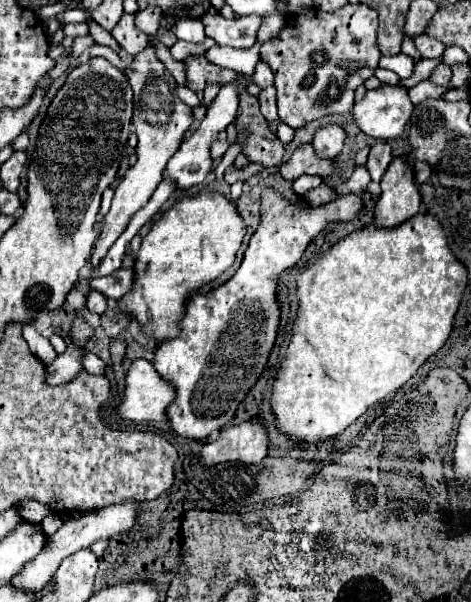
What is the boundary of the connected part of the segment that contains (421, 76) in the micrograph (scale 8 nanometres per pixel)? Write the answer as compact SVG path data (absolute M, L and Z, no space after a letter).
M435 58L435 60L421 60L421 62L417 62L413 74L411 74L409 78L405 78L405 80L399 80L399 84L401 84L403 88L409 90L411 86L415 86L415 84L427 80L429 74L431 74L431 70L433 70L437 64L441 64L441 58Z

